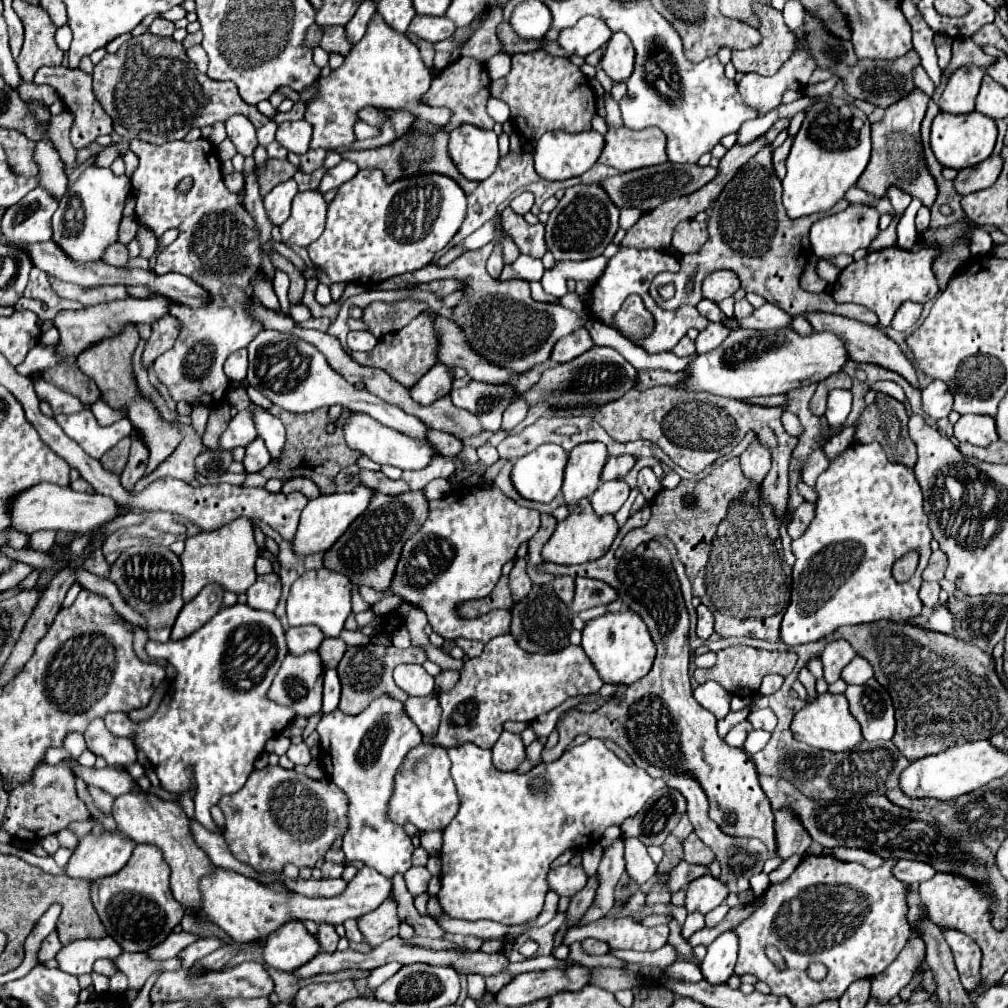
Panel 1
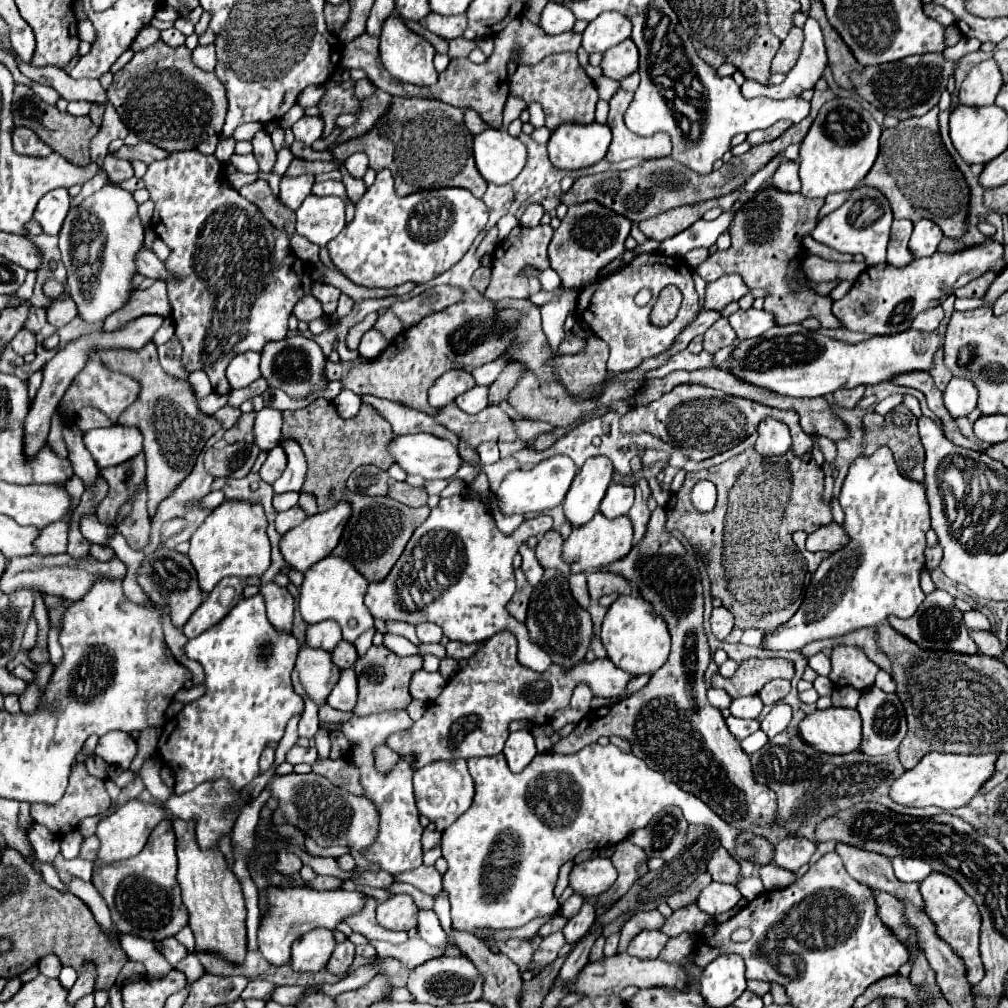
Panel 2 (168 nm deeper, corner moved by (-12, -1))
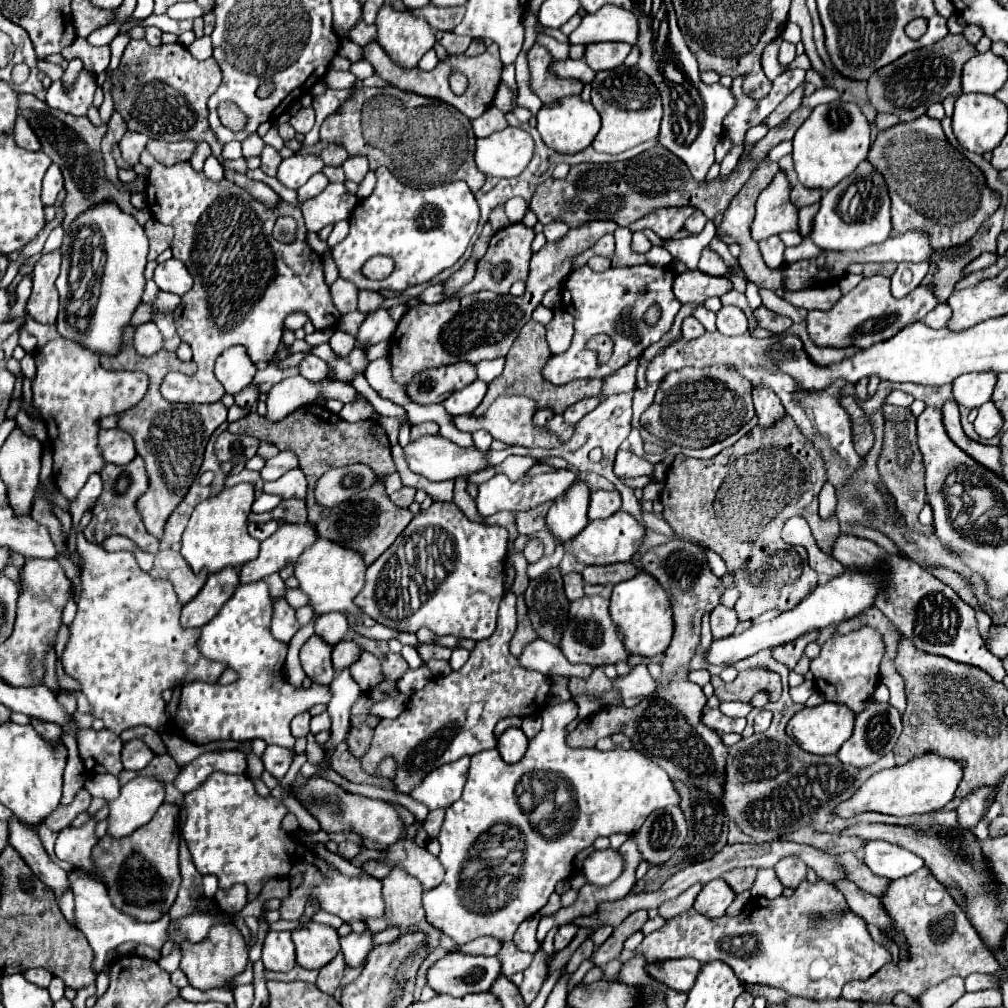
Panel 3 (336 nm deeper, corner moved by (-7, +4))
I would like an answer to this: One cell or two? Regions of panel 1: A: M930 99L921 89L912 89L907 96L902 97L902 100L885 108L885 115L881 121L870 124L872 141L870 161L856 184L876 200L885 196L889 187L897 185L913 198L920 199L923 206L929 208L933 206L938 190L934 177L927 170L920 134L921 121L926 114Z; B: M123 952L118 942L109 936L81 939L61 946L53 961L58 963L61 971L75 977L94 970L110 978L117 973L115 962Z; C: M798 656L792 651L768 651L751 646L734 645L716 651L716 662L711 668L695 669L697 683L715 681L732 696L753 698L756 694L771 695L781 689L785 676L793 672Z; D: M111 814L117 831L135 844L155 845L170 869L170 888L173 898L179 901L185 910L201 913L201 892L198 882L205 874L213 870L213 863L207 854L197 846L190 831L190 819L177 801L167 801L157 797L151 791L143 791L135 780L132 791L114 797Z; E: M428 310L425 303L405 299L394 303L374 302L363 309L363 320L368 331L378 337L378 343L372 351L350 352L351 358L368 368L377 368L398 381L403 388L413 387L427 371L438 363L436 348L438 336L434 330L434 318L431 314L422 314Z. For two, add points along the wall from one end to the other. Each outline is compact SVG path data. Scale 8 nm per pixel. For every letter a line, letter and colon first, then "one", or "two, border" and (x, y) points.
A: one
B: two, border (114, 963), (107, 958), (101, 957), (92, 964), (94, 969)
C: two, border (784, 677), (777, 673), (767, 674), (760, 682), (758, 693)
D: one
E: two, border (421, 314), (412, 318), (398, 330), (387, 332), (378, 338)

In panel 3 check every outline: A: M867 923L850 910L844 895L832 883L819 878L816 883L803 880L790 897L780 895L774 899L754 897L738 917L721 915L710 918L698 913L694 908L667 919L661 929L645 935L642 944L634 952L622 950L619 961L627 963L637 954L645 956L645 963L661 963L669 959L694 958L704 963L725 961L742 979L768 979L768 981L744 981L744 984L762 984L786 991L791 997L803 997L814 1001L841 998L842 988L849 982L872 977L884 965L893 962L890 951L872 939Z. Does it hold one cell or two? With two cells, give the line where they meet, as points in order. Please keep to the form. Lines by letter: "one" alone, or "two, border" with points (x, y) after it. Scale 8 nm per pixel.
A: one

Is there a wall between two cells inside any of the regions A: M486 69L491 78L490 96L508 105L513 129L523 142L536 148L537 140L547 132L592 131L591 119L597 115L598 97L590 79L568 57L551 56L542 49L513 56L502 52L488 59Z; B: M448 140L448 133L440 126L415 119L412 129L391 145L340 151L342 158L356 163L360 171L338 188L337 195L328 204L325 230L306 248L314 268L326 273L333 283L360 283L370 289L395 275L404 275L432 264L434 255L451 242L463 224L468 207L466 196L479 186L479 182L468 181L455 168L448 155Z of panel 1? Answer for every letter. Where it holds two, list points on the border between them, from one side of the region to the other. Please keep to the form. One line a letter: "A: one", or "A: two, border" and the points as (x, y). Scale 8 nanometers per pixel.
A: two, border (512, 56), (510, 70), (504, 76), (491, 82)
B: two, border (360, 170), (378, 168), (389, 182), (403, 176), (439, 172), (450, 176), (465, 196)

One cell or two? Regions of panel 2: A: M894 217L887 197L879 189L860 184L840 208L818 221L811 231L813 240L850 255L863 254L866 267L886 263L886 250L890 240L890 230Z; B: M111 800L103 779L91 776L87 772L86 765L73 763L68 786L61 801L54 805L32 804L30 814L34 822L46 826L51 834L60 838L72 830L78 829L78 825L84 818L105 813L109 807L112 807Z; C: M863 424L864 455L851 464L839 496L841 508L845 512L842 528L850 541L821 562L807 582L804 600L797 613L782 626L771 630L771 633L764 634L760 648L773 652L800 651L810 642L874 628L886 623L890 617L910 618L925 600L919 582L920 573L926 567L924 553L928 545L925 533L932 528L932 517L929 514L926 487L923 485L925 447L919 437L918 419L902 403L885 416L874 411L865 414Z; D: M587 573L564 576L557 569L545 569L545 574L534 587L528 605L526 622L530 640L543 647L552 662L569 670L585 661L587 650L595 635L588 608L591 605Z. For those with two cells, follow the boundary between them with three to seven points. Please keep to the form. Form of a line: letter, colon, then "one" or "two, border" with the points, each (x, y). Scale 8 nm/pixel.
A: one
B: one
C: two, border (864, 455), (869, 455), (881, 445), (886, 445), (892, 453), (898, 471), (922, 484)
D: two, border (568, 576), (568, 586), (572, 597), (587, 610)

